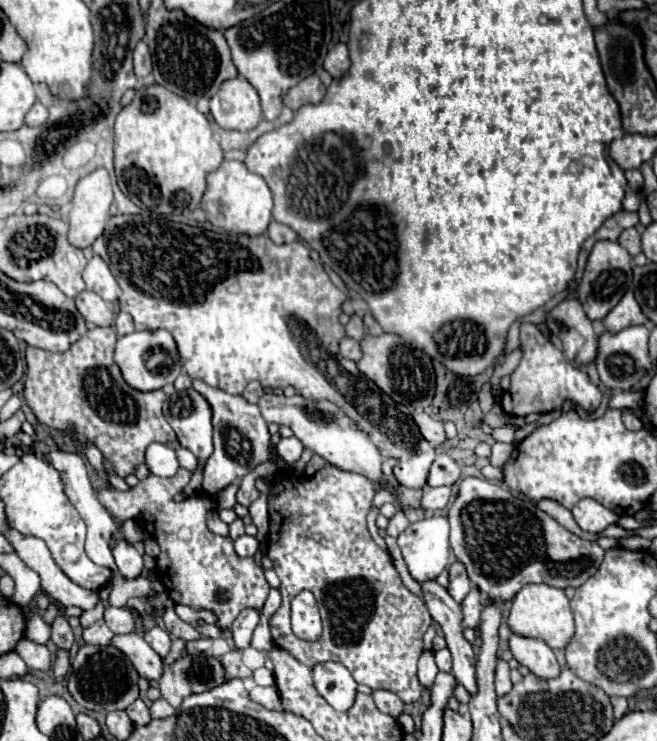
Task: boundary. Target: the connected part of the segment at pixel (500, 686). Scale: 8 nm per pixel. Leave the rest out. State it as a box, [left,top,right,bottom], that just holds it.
[494,660,512,696]

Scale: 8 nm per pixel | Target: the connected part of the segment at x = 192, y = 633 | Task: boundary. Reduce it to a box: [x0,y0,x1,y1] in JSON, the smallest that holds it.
[162,610,202,640]

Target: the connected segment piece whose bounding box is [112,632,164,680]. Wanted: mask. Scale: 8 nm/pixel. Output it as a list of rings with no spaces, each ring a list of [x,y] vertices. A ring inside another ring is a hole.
[[[136,632],[116,634],[112,638],[112,646],[118,648],[126,658],[130,658],[130,662],[134,664],[136,672],[142,678],[158,680],[158,676],[162,676],[164,666],[160,662],[160,656],[144,642],[144,638],[140,634],[136,634]]]

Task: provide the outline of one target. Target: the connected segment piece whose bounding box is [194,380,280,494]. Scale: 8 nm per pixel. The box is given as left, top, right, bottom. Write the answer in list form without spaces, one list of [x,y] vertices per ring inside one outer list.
[[[194,380],[194,390],[202,392],[214,408],[214,452],[204,468],[204,492],[220,492],[236,478],[246,476],[258,464],[280,462],[280,458],[272,452],[268,424],[264,422],[258,406],[246,402],[242,396],[232,396],[218,388],[210,388],[202,380]]]

